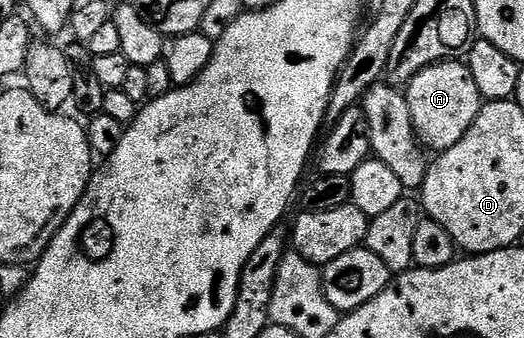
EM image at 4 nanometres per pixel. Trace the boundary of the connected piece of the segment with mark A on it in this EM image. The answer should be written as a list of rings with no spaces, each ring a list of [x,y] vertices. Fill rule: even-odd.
[[[461,60],[436,62],[419,71],[410,80],[404,91],[407,104],[411,108],[411,120],[417,133],[417,141],[422,147],[433,152],[449,150],[475,124],[475,116],[479,116],[483,99],[479,88],[475,88],[475,80],[471,80],[468,65]]]

